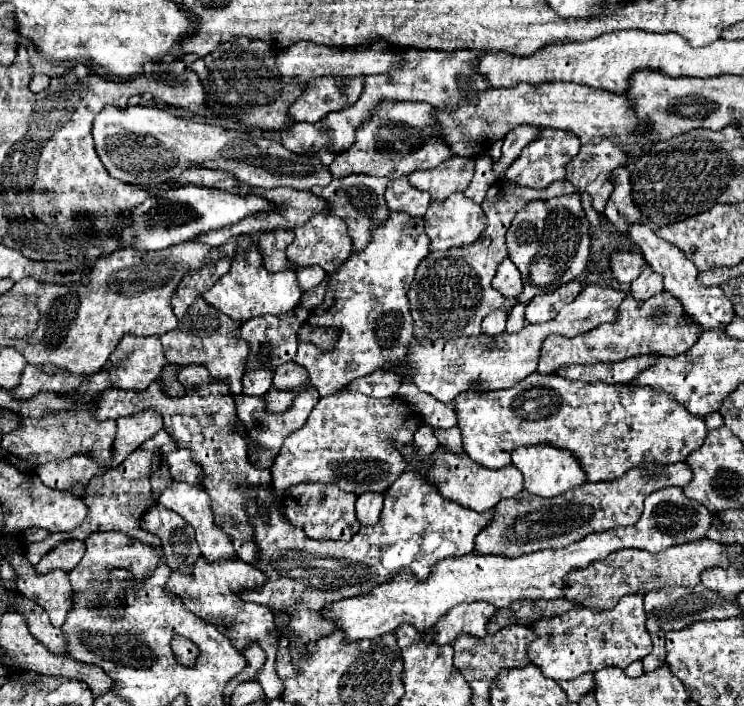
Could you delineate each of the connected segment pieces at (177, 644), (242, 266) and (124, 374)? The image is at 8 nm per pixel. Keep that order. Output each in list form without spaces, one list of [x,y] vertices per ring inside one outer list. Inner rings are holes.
[[[175,637],[173,639],[173,651],[175,651],[179,663],[183,663],[187,667],[191,667],[195,663],[197,655],[199,655],[197,647],[189,639],[181,639],[181,637]]]
[[[257,245],[249,247],[249,253],[237,255],[237,259],[233,259],[231,263],[229,273],[223,275],[209,291],[205,291],[203,299],[211,303],[211,307],[229,315],[231,319],[245,323],[259,315],[283,315],[285,311],[295,309],[301,299],[301,289],[297,285],[295,271],[281,271],[281,273],[267,271],[263,265],[263,255]]]
[[[125,335],[107,363],[111,383],[119,389],[143,391],[155,381],[169,361],[163,355],[159,337]]]

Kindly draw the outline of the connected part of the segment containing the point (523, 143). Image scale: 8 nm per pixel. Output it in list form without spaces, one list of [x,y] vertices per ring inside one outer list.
[[[519,125],[507,133],[507,137],[503,139],[501,159],[493,163],[493,173],[497,179],[499,179],[501,171],[505,171],[505,167],[509,167],[509,163],[513,163],[513,159],[517,159],[517,155],[521,155],[521,149],[527,147],[533,139],[537,139],[537,133],[539,133],[539,129],[533,125]]]

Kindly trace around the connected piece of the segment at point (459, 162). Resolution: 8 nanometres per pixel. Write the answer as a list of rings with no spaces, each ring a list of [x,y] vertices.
[[[453,155],[445,167],[437,167],[437,171],[415,171],[409,175],[409,181],[421,191],[429,191],[433,201],[439,201],[457,191],[465,191],[465,187],[471,183],[473,171],[475,157]]]

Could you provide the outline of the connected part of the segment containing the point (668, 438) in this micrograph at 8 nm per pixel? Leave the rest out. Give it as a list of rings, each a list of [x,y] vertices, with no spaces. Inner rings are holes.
[[[533,373],[509,389],[485,391],[477,385],[457,395],[455,413],[457,425],[463,435],[465,453],[483,467],[501,469],[511,463],[511,451],[521,445],[551,443],[555,447],[565,447],[573,451],[585,469],[587,481],[613,481],[621,477],[631,467],[647,465],[667,465],[685,461],[687,455],[697,451],[705,441],[707,427],[701,417],[691,415],[677,401],[649,387],[633,385],[609,385],[609,383],[585,383],[569,381],[559,375]]]

